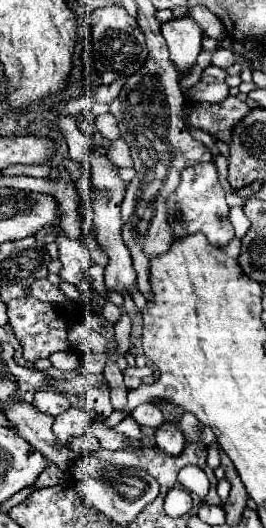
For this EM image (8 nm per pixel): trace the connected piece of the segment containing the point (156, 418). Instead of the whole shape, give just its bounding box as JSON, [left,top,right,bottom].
[131,403,163,427]

